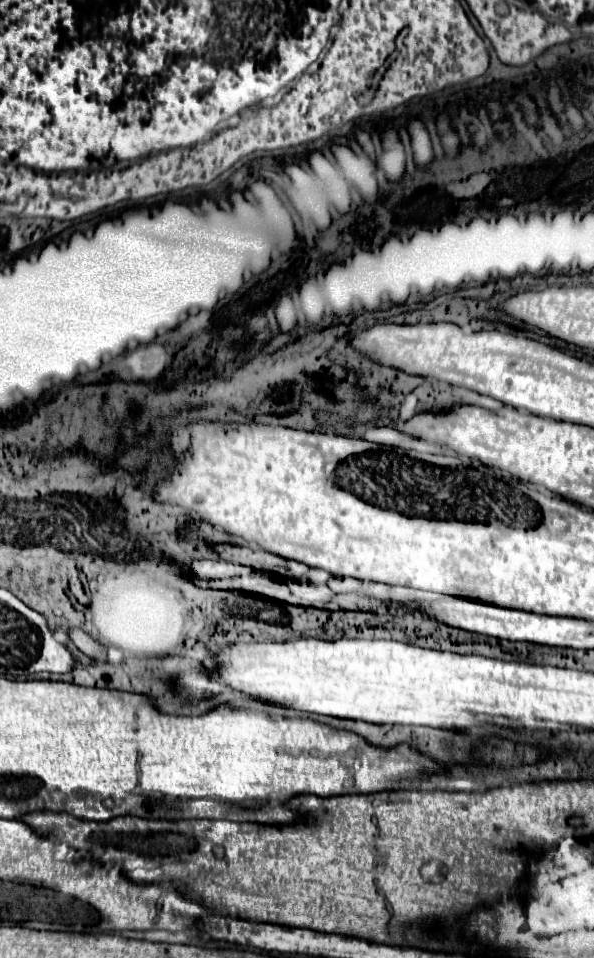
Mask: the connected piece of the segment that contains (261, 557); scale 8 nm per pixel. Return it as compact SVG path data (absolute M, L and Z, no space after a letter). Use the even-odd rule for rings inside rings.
M225 543L225 545L217 547L217 551L221 551L223 561L253 567L253 569L259 569L259 571L277 573L277 575L283 575L283 577L289 577L289 579L303 579L305 573L309 571L307 565L277 557L277 555L273 555L273 553L269 553L261 547L253 547L253 545Z

